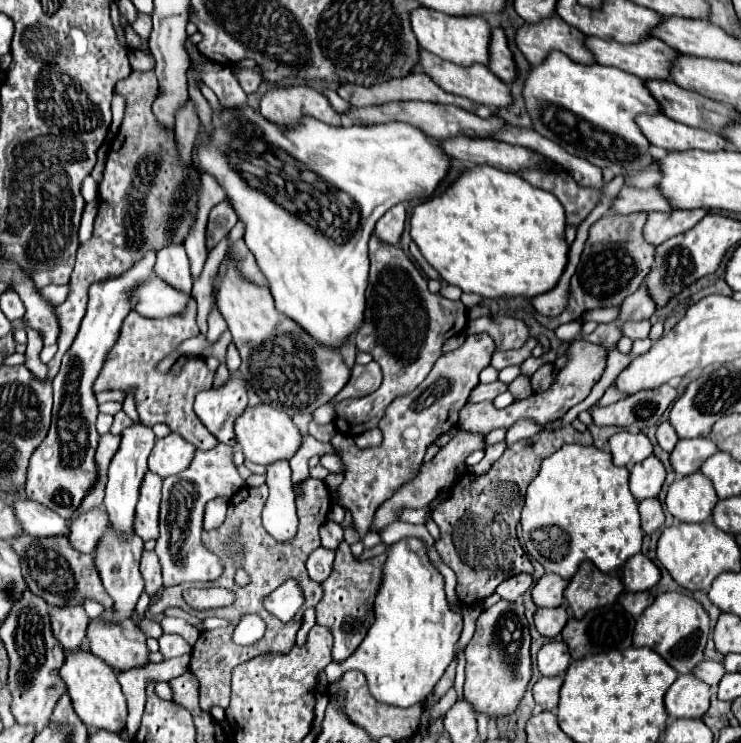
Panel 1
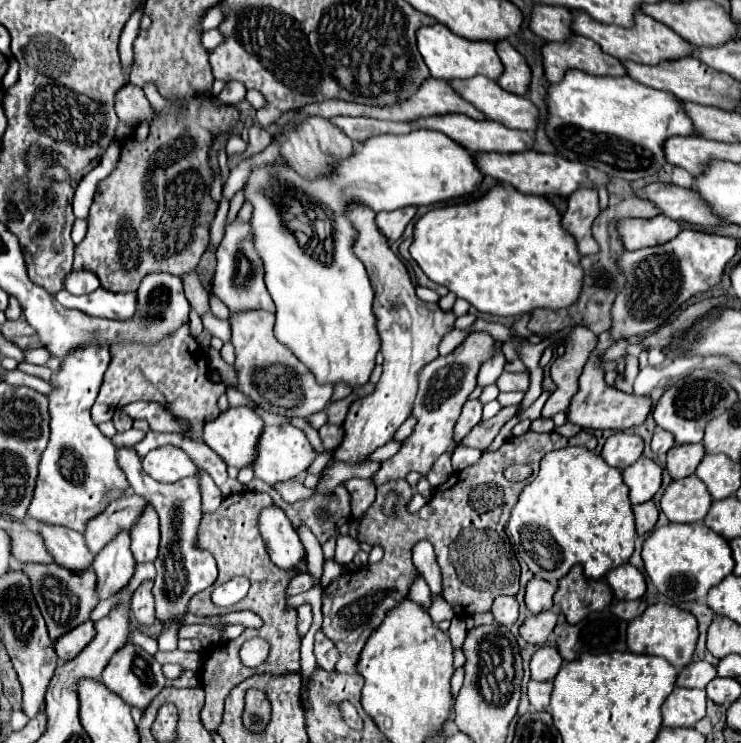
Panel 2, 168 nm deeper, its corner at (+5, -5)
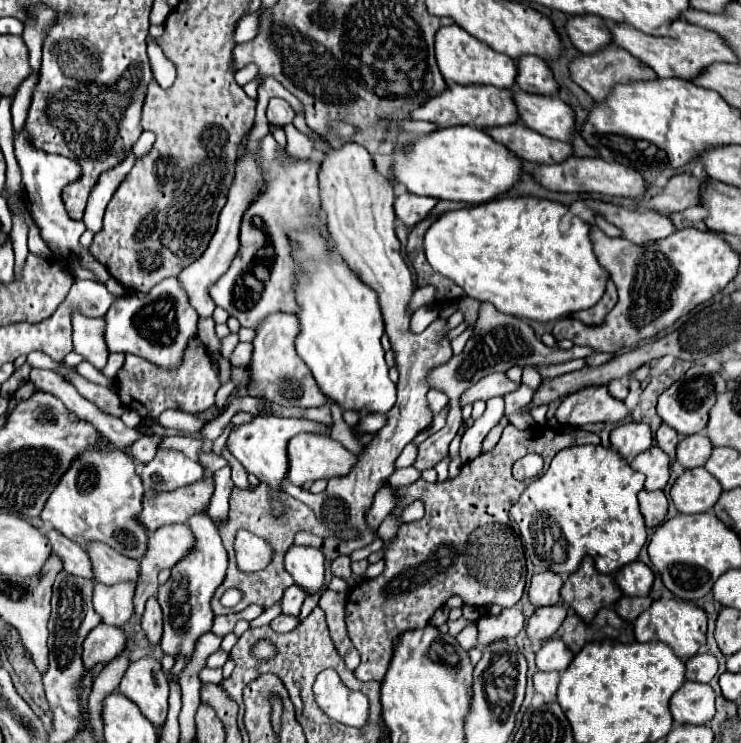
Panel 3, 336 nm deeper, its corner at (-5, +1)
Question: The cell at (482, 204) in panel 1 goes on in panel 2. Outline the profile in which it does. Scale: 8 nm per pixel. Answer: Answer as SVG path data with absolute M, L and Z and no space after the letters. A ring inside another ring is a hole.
M508 184L492 186L482 198L472 202L450 204L420 216L414 224L410 254L432 282L446 286L476 310L496 316L528 314L534 308L568 308L578 298L584 276L576 242L562 228L560 212L544 196L522 194Z

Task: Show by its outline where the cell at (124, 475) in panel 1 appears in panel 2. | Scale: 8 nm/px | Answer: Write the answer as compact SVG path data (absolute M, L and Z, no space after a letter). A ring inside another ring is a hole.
M120 532L108 546L104 546L92 562L92 568L98 576L98 594L100 600L110 598L114 592L124 588L134 574L130 536L128 532Z

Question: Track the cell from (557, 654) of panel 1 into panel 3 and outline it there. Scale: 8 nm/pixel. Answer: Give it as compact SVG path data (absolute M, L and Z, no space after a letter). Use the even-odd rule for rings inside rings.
M552 638L544 642L544 646L536 652L536 668L544 672L550 672L550 670L564 672L572 662L572 658L574 654L568 650L568 646L560 638Z

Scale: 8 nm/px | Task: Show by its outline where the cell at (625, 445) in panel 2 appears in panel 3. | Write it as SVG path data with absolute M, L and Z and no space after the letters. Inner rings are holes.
M626 422L622 426L616 426L610 432L610 444L626 460L632 460L636 454L640 454L652 446L650 426L640 424L640 422Z

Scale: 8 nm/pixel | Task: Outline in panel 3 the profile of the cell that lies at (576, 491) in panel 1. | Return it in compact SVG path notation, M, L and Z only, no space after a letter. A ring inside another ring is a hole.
M590 444L572 446L554 456L550 468L522 492L520 500L514 504L510 514L522 532L524 550L536 568L566 576L578 568L586 552L588 556L594 558L598 572L614 574L618 568L638 558L640 548L648 538L644 516L638 508L638 498L636 498L642 488L644 488L644 474L632 470L630 464L624 458L620 458L618 452Z

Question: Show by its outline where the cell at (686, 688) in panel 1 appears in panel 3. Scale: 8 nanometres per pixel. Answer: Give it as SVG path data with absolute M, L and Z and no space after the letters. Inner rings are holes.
M684 682L670 698L670 712L678 724L706 724L714 718L714 690L710 684Z

